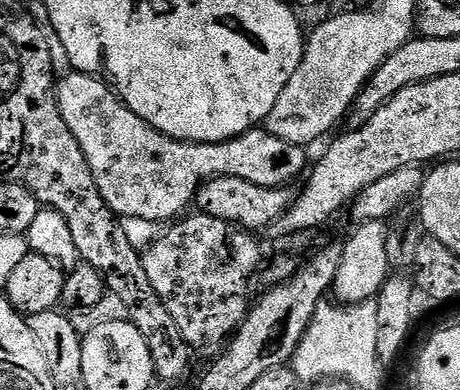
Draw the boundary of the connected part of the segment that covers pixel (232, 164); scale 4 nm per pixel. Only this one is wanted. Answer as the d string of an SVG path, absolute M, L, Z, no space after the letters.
M64 73L58 79L57 93L61 116L65 116L69 132L73 132L77 144L81 144L81 152L85 152L85 160L89 160L93 180L97 180L97 188L105 204L109 204L111 211L120 219L137 217L156 224L167 224L178 219L188 209L186 206L190 207L194 203L195 193L210 178L237 176L241 180L249 180L249 184L265 188L286 187L291 184L287 182L294 178L302 179L309 166L308 151L304 147L289 144L273 136L266 128L256 128L245 132L240 138L230 138L224 142L182 142L165 136L141 120L141 116L130 110L102 77L94 74Z

